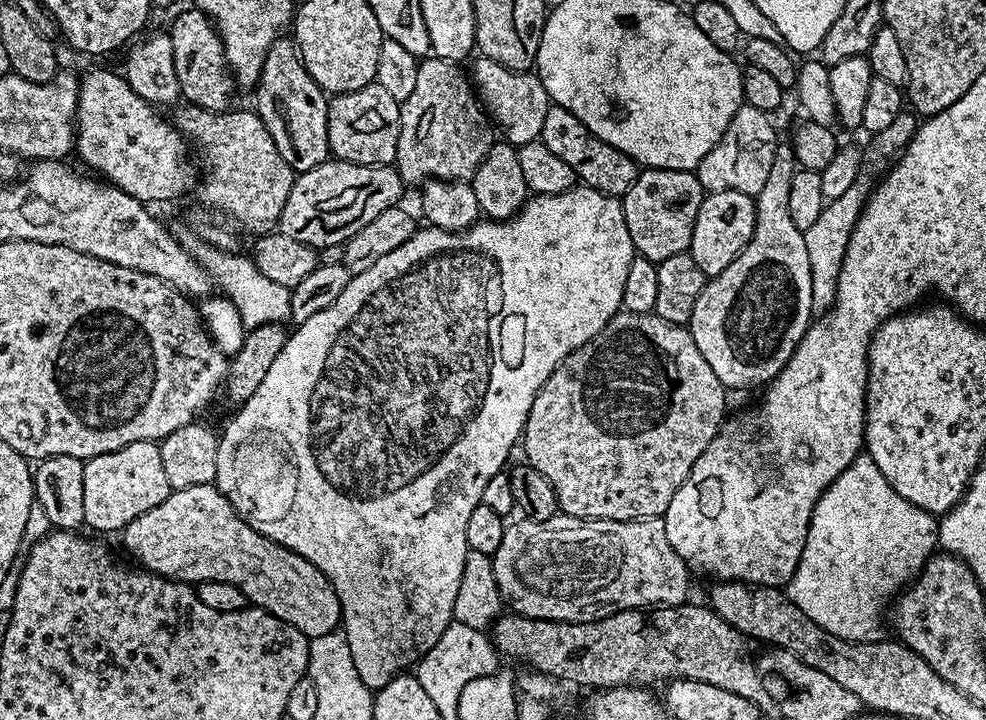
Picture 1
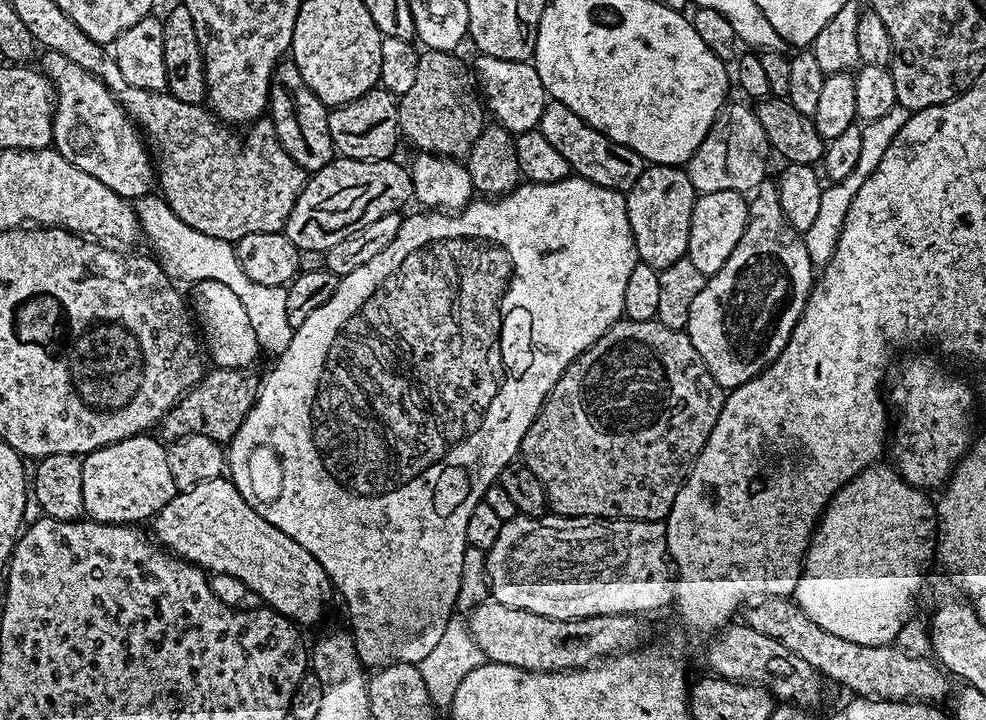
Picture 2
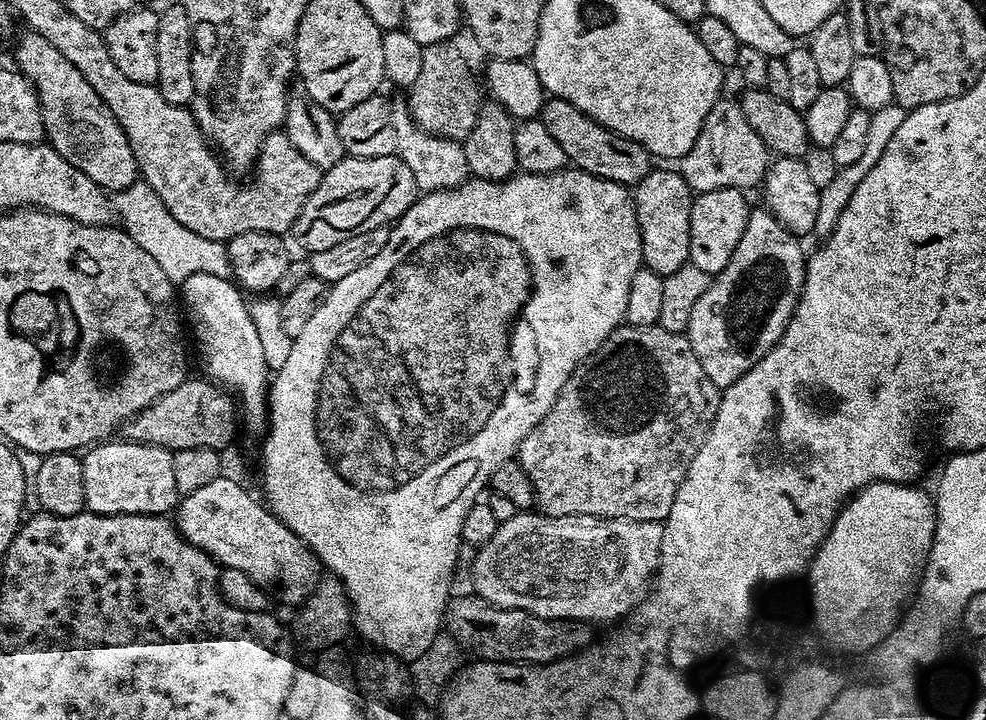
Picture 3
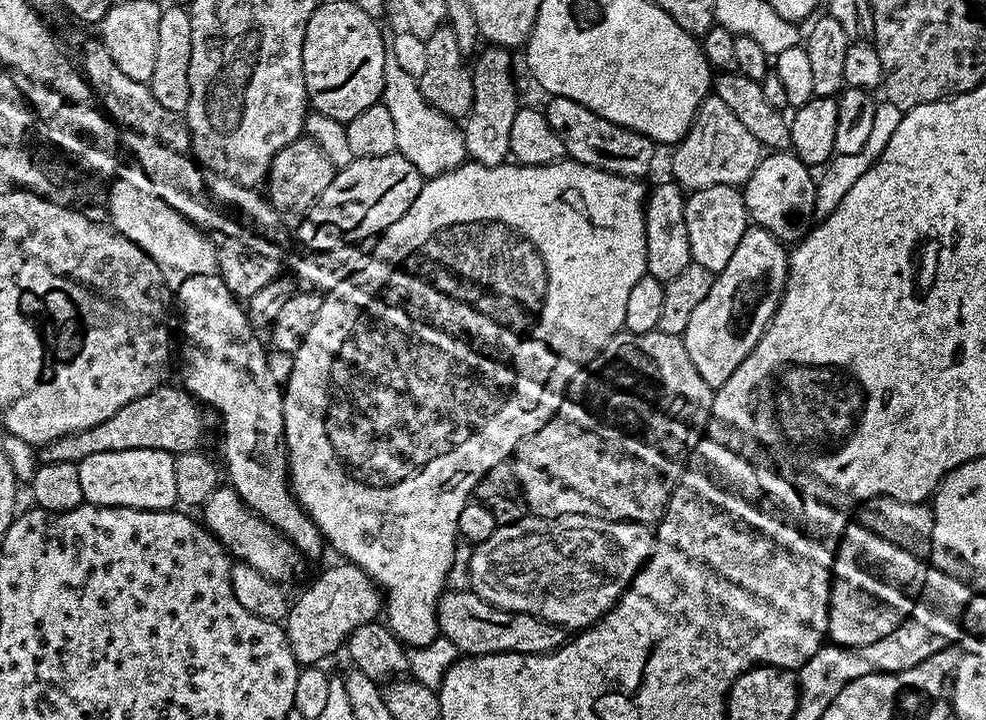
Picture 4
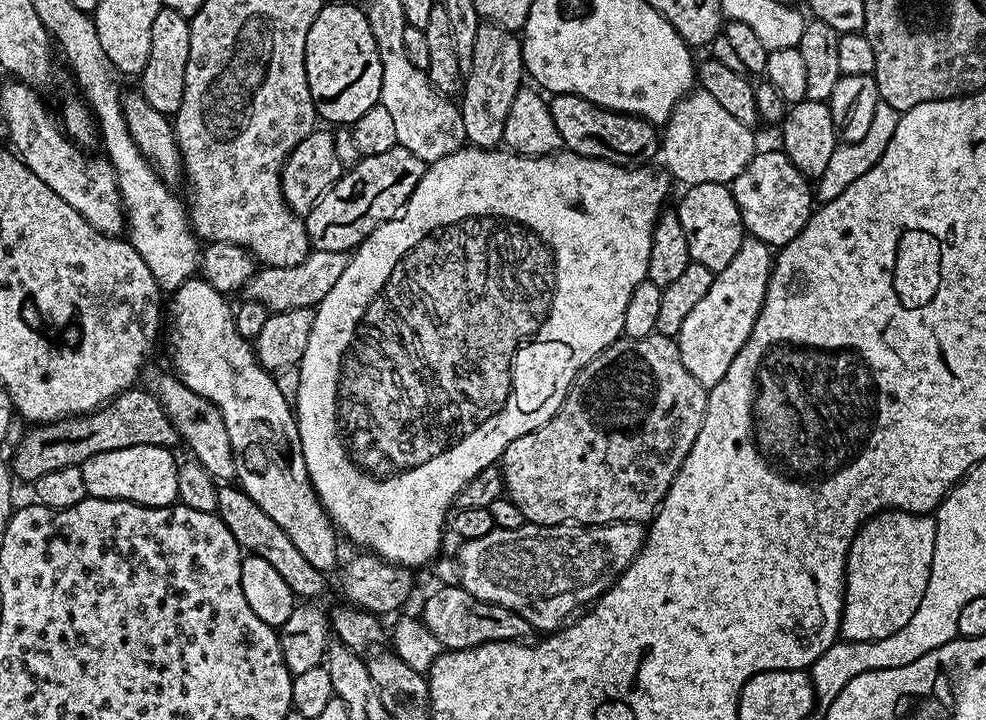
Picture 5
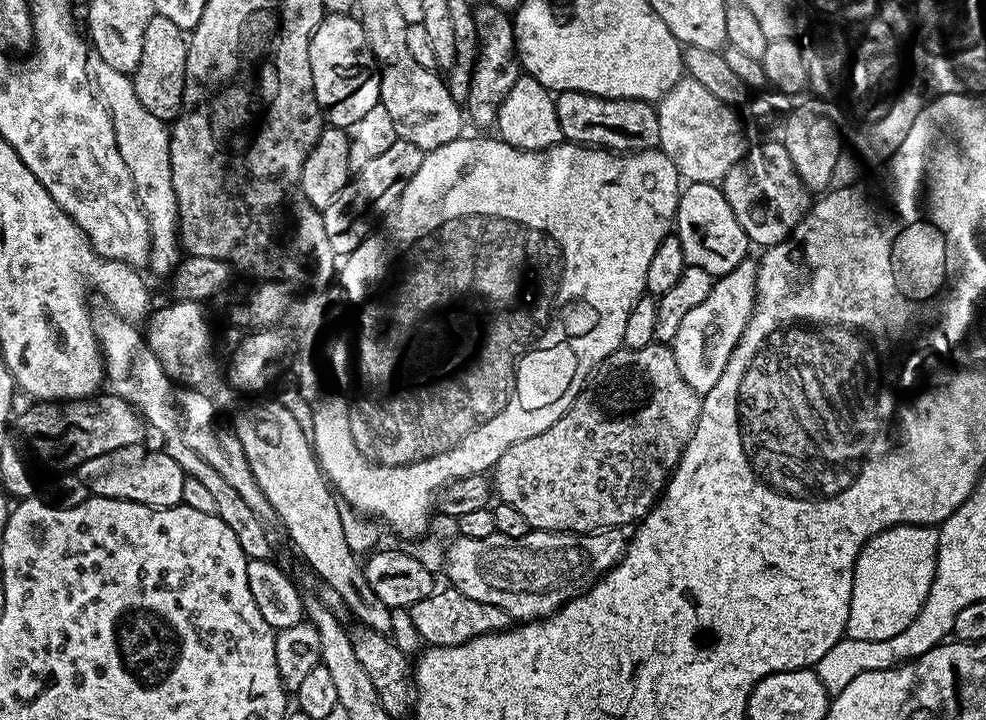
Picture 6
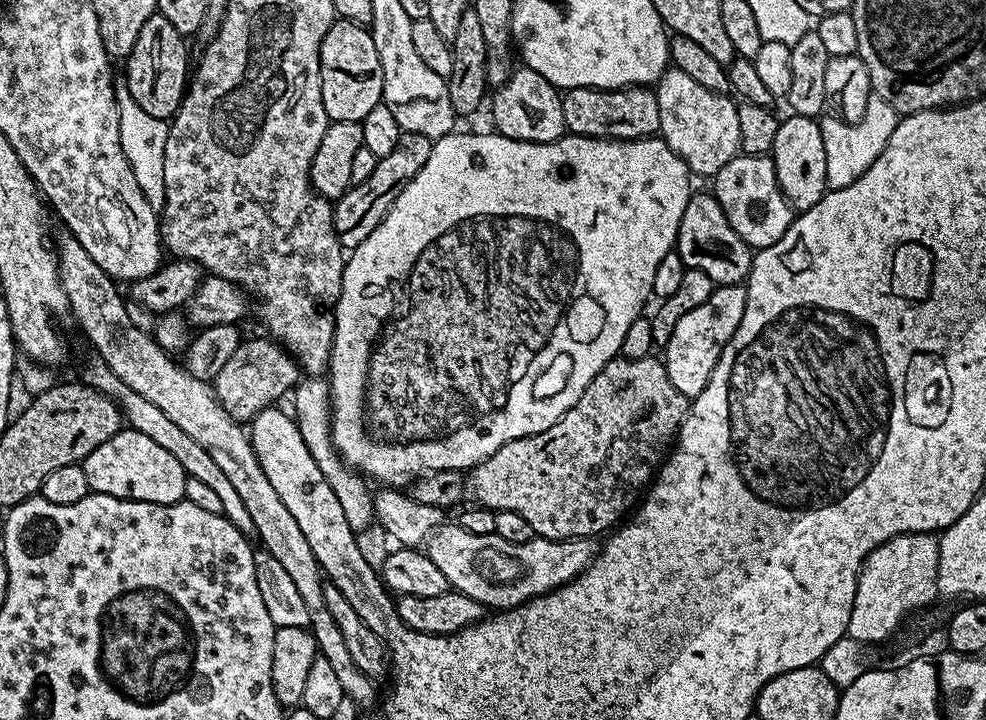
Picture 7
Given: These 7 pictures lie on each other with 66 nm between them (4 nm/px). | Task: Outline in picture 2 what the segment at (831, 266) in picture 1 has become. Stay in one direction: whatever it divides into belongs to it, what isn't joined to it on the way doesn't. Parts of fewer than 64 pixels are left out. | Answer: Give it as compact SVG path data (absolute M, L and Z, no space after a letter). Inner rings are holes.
M897 106L891 108L885 117L878 118L869 124L864 124L862 155L858 158L854 171L847 178L829 183L821 191L818 214L814 217L814 226L810 226L810 230L806 230L802 234L804 245L806 246L806 254L810 254L810 262L813 266L823 266L830 262L830 258L838 246L838 238L842 234L842 226L846 222L846 214L850 214L850 202L854 202L858 190L862 190L862 182L866 182L866 178L870 178L870 174L874 174L878 162L882 162L882 154L886 154L886 148L890 146L890 142L894 142L894 136L898 134L898 130L902 130L902 126L906 126L909 115L905 108Z

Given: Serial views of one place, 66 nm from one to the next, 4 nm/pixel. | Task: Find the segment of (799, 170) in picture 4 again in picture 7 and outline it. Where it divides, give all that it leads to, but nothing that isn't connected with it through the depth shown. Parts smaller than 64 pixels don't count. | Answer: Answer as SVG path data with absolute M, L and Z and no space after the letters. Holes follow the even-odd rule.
M738 154L716 172L711 184L711 191L722 206L730 226L734 226L738 238L742 238L742 242L746 242L749 248L759 250L778 242L778 238L782 238L782 234L786 234L792 225L794 209L782 194L771 155Z

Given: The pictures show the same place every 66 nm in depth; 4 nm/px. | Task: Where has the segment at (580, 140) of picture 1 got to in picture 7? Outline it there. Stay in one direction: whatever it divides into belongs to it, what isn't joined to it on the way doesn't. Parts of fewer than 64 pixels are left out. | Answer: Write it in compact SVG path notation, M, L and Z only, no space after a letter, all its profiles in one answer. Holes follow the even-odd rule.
M648 86L631 88L570 88L563 93L565 129L573 136L599 140L643 140L659 133L658 98Z

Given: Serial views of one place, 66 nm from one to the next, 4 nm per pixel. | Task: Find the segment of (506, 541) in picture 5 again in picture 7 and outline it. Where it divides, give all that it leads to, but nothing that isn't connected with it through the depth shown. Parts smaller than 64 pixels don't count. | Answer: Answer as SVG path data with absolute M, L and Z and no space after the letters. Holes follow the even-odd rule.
M445 522L440 527L429 533L426 539L426 551L430 562L446 574L449 585L455 591L474 598L488 610L507 610L516 608L535 596L544 596L564 584L576 579L589 564L592 563L598 548L591 539L577 538L575 540L546 540L533 538L530 542L506 542L506 538L497 536L483 536L470 534L462 530L459 523Z

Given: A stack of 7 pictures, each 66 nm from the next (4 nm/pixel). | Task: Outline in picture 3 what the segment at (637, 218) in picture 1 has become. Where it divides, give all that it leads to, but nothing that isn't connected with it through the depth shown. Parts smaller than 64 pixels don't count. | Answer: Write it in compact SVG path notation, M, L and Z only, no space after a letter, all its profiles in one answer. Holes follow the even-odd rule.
M653 167L634 188L638 230L642 238L642 264L662 277L674 274L674 270L689 263L690 210L694 199L692 187L684 175L668 168L671 167Z

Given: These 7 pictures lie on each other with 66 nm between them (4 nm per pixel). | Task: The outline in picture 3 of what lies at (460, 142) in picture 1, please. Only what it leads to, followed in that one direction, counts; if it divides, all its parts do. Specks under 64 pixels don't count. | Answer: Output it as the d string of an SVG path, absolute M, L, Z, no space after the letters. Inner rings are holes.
M455 43L425 44L422 54L422 71L407 93L406 107L422 132L431 136L444 136L447 140L463 142L478 122L482 97L482 84L468 69L468 60L455 48Z

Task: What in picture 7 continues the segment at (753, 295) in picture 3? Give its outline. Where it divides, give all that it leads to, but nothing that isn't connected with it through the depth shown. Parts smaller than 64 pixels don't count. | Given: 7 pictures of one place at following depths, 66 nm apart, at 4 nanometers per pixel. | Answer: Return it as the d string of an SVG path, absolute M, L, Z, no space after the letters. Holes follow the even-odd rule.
M740 284L718 286L710 294L702 306L690 310L674 326L674 334L670 334L670 342L663 345L662 359L666 372L670 374L670 382L674 382L679 392L689 398L702 394L702 390L710 382L710 374L730 338L734 338L734 330L738 330L738 322L742 322L742 310L746 310L747 287Z

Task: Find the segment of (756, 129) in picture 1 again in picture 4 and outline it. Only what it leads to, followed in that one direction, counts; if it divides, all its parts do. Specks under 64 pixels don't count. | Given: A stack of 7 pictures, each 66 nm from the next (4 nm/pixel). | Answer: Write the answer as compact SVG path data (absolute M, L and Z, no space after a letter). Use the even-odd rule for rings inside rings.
M709 94L692 119L690 130L675 145L671 179L681 189L695 190L706 186L742 186L754 174L762 155L762 145L738 117L715 94Z

